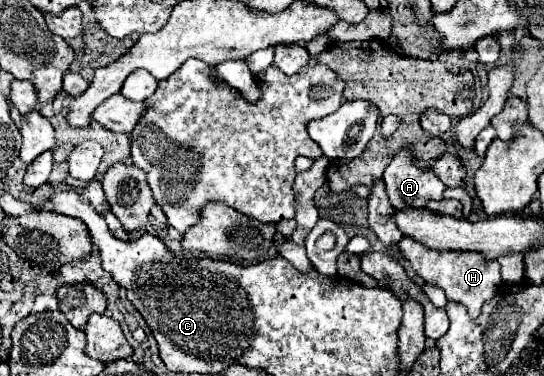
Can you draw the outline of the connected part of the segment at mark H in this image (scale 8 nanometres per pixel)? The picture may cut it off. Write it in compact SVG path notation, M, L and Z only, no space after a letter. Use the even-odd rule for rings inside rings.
M404 236L398 244L398 250L404 254L406 260L414 266L416 274L422 276L428 284L434 284L446 292L446 298L452 302L460 302L468 308L470 318L478 318L482 312L482 306L486 300L490 300L496 292L496 288L502 284L500 280L500 264L496 260L486 260L482 254L460 254L460 252L448 252L438 254L426 246L420 246L420 242Z

